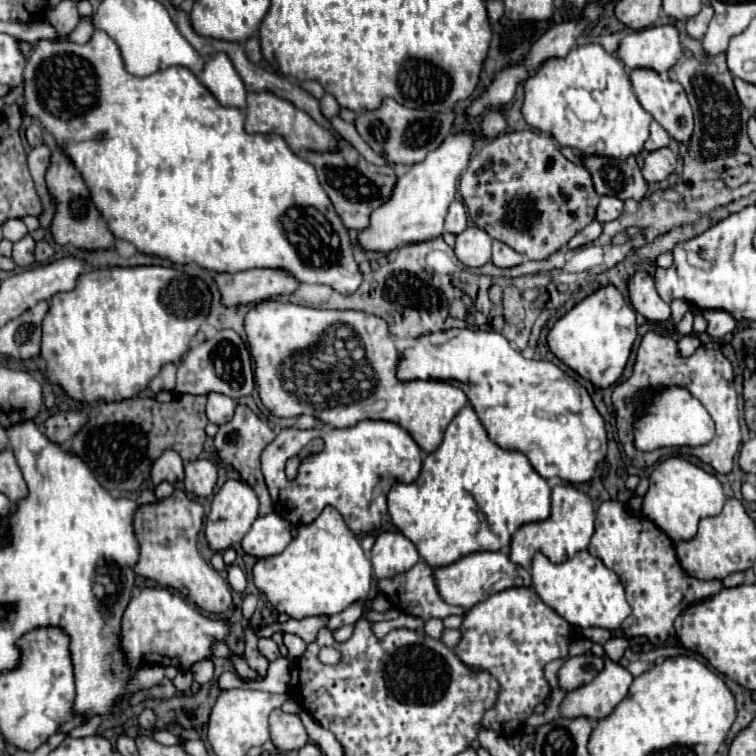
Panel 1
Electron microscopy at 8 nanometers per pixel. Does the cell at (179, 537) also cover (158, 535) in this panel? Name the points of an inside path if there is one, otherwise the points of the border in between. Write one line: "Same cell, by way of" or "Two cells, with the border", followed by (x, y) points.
Same cell, by way of (162, 533)

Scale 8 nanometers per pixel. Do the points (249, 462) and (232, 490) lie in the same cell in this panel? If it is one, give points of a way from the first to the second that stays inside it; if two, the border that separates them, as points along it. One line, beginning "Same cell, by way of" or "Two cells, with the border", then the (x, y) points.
Two cells, with the border (240, 480), (249, 485), (255, 492), (255, 495), (257, 495), (259, 500), (258, 516)

